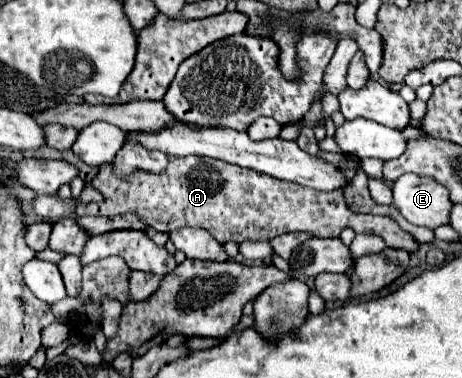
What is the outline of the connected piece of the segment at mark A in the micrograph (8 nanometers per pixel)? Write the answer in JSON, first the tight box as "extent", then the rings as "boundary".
{"extent":[77,156,417,252],"boundary":[[[171,156],[169,168],[161,174],[151,174],[151,172],[137,172],[133,180],[113,180],[113,174],[109,172],[109,164],[99,166],[97,176],[91,180],[91,184],[105,196],[103,202],[89,202],[81,204],[77,208],[77,216],[123,216],[123,214],[137,214],[141,222],[147,226],[159,230],[159,232],[173,232],[185,226],[199,226],[207,228],[211,236],[223,244],[227,240],[233,242],[243,242],[243,240],[271,240],[273,236],[287,234],[287,232],[311,232],[313,236],[319,238],[337,238],[345,228],[353,228],[357,234],[377,234],[385,240],[387,246],[391,248],[403,248],[407,252],[417,250],[417,242],[411,234],[403,232],[395,220],[387,216],[373,216],[373,214],[357,214],[353,212],[343,196],[343,188],[331,190],[331,192],[321,192],[305,186],[297,186],[287,180],[277,180],[269,174],[243,168],[237,164],[229,164],[223,160],[215,158],[203,158],[203,156],[185,156],[185,158],[175,158]]]}

